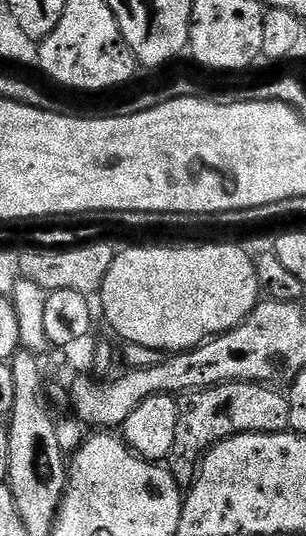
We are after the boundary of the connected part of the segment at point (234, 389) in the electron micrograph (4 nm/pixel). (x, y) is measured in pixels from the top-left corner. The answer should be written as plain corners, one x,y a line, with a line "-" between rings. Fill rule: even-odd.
231,380
229,384
186,392
183,393
179,406
178,426
174,430
174,447
170,450
166,467
181,486
191,485
204,453
209,452
218,442
243,432
274,434
290,429
287,395
275,387
254,382

